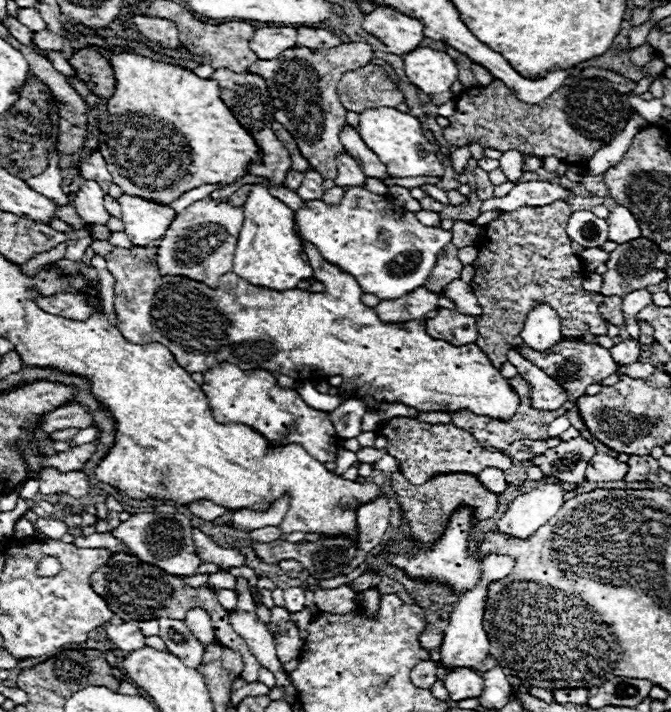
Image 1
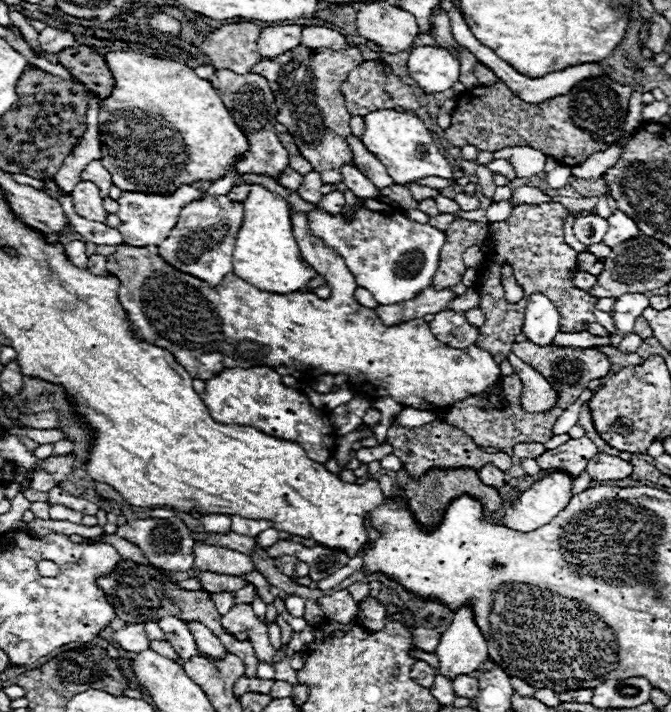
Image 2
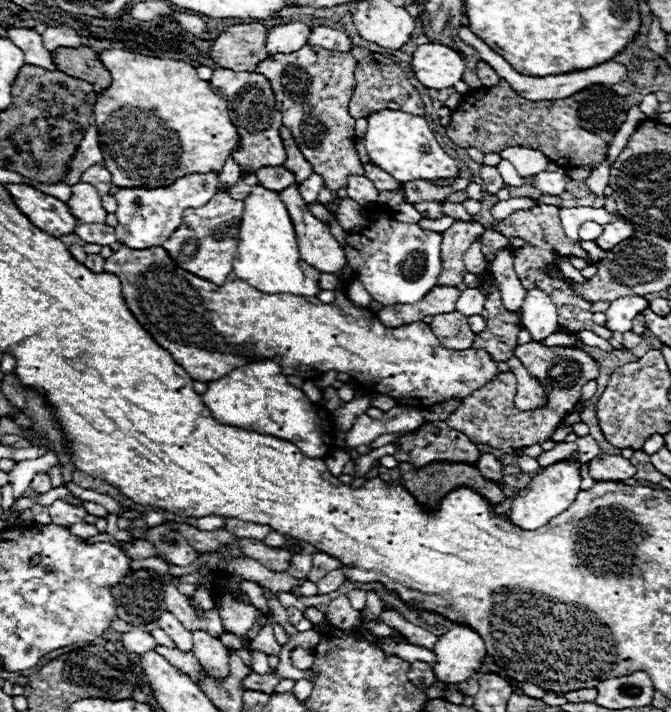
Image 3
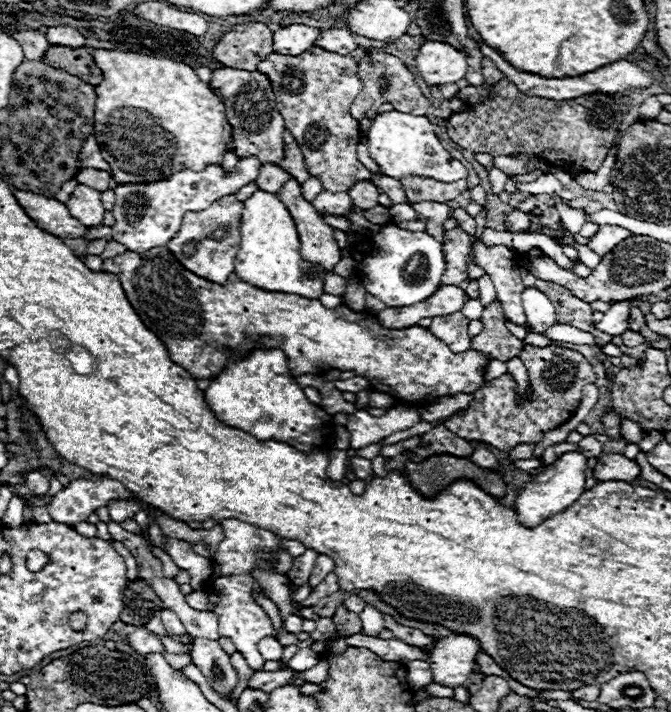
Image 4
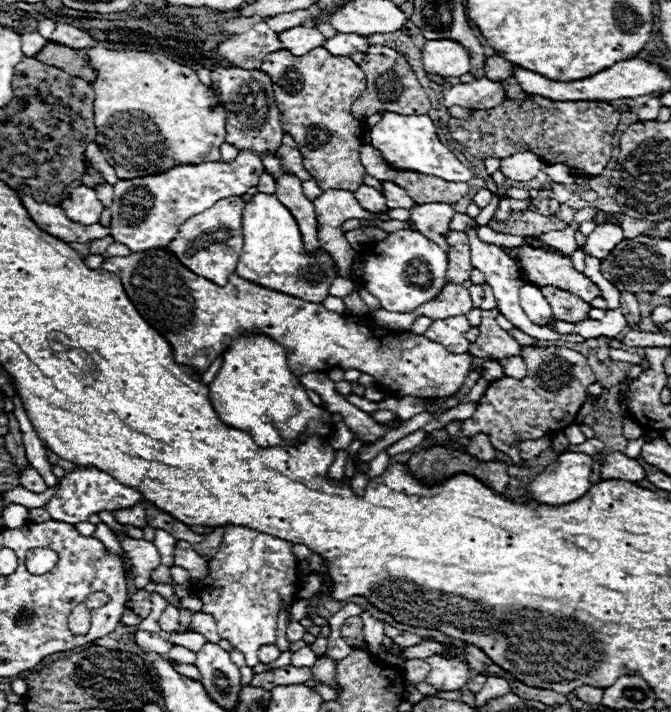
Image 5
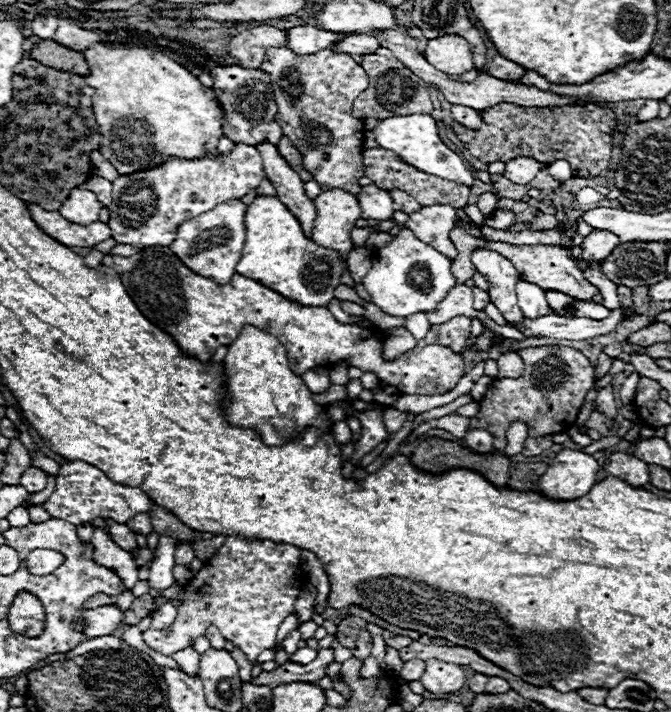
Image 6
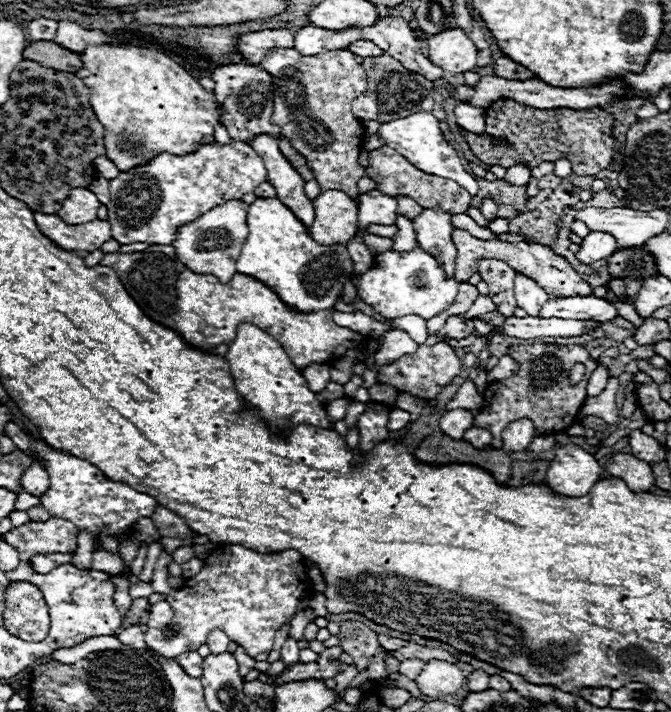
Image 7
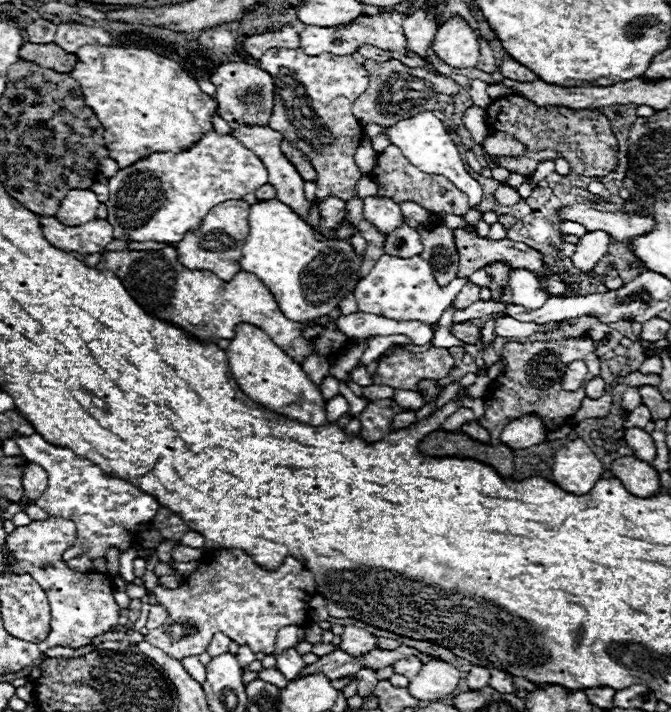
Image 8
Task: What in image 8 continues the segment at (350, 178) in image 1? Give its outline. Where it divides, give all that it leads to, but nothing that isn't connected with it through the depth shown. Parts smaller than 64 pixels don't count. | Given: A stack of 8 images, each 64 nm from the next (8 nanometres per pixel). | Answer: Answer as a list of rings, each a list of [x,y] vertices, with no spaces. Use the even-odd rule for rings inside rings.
[[[368,196],[364,198],[364,218],[370,220],[378,232],[390,234],[402,224],[402,210],[388,198]]]

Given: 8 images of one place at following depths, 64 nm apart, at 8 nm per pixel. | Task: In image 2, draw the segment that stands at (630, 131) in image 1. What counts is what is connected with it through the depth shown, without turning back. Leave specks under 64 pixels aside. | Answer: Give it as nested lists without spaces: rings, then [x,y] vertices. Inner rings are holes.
[[[610,144],[610,148],[606,152],[596,152],[594,156],[590,156],[584,164],[572,168],[572,174],[576,178],[586,178],[586,180],[592,180],[592,178],[600,178],[610,166],[616,164],[618,156],[620,156],[622,148],[616,146],[616,144]]]

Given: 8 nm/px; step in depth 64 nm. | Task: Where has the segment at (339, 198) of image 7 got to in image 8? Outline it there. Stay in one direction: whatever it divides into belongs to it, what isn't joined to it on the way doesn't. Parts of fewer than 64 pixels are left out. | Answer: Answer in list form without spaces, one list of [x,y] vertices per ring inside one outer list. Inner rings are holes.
[[[326,198],[322,202],[316,202],[322,210],[322,228],[332,230],[336,224],[346,220],[346,202],[338,198]]]

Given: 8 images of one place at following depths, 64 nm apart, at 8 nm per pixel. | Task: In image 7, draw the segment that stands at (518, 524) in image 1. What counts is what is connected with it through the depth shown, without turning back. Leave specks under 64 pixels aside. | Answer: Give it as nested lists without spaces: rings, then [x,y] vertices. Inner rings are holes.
[[[564,444],[546,472],[544,482],[558,494],[584,496],[602,478],[600,462],[576,444]]]

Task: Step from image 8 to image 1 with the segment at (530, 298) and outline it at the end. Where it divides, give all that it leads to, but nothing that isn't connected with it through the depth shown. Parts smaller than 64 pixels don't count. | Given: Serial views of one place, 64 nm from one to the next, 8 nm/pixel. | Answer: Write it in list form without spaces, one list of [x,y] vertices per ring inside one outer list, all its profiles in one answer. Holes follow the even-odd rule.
[[[538,302],[532,308],[532,312],[526,316],[520,336],[524,344],[528,344],[538,352],[544,352],[554,344],[558,344],[562,332],[560,332],[560,318],[554,312],[554,308],[546,302]]]

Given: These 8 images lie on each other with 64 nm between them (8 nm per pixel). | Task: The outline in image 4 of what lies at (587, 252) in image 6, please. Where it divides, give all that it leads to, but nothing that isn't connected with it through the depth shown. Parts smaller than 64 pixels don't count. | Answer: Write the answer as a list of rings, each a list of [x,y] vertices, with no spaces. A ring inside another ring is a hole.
[[[600,226],[600,232],[596,232],[596,236],[592,236],[592,240],[588,242],[588,248],[592,252],[596,252],[598,256],[604,256],[616,244],[626,240],[628,236],[630,236],[630,232],[626,228],[622,228],[622,226]]]

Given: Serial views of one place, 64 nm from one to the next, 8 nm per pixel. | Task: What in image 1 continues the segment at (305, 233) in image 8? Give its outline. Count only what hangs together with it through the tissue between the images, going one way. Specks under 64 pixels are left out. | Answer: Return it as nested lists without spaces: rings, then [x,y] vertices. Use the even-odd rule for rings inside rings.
[[[252,184],[248,200],[244,204],[244,226],[238,236],[234,252],[234,274],[246,282],[270,290],[294,290],[300,280],[312,278],[312,266],[306,262],[298,236],[294,232],[294,212],[274,198],[266,186]]]

